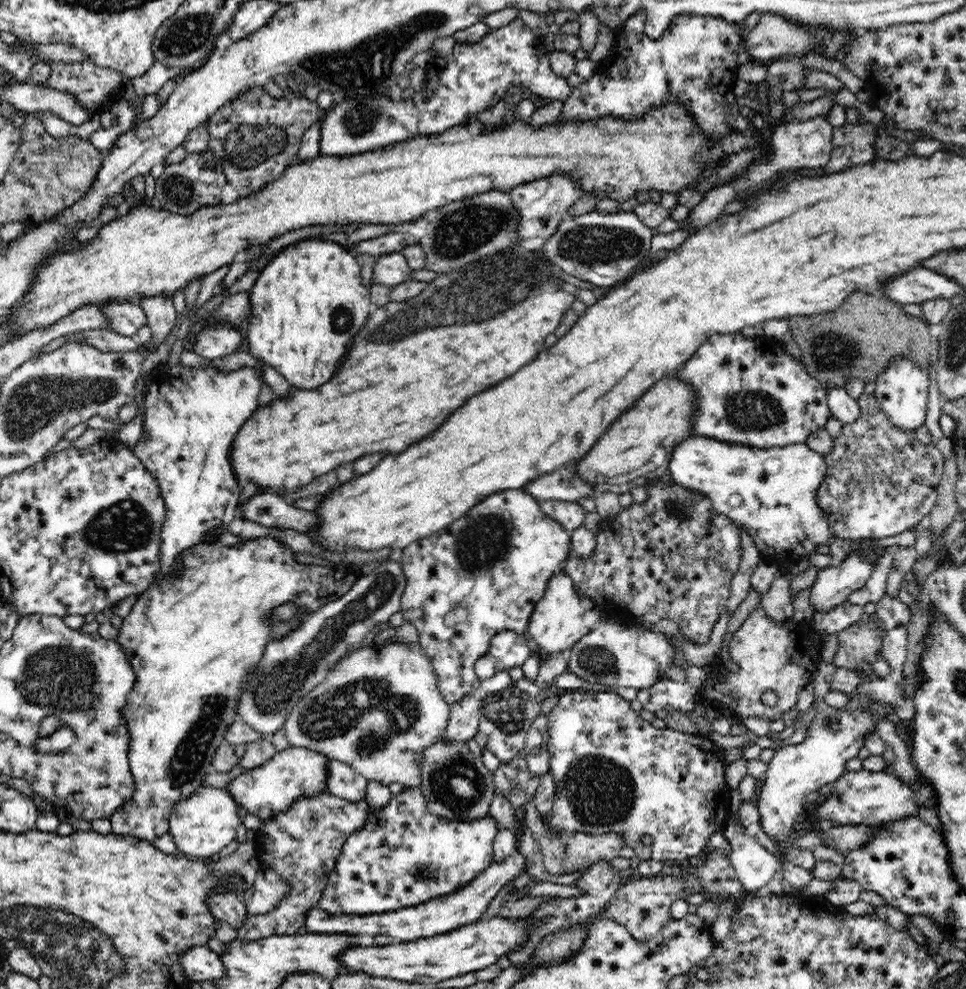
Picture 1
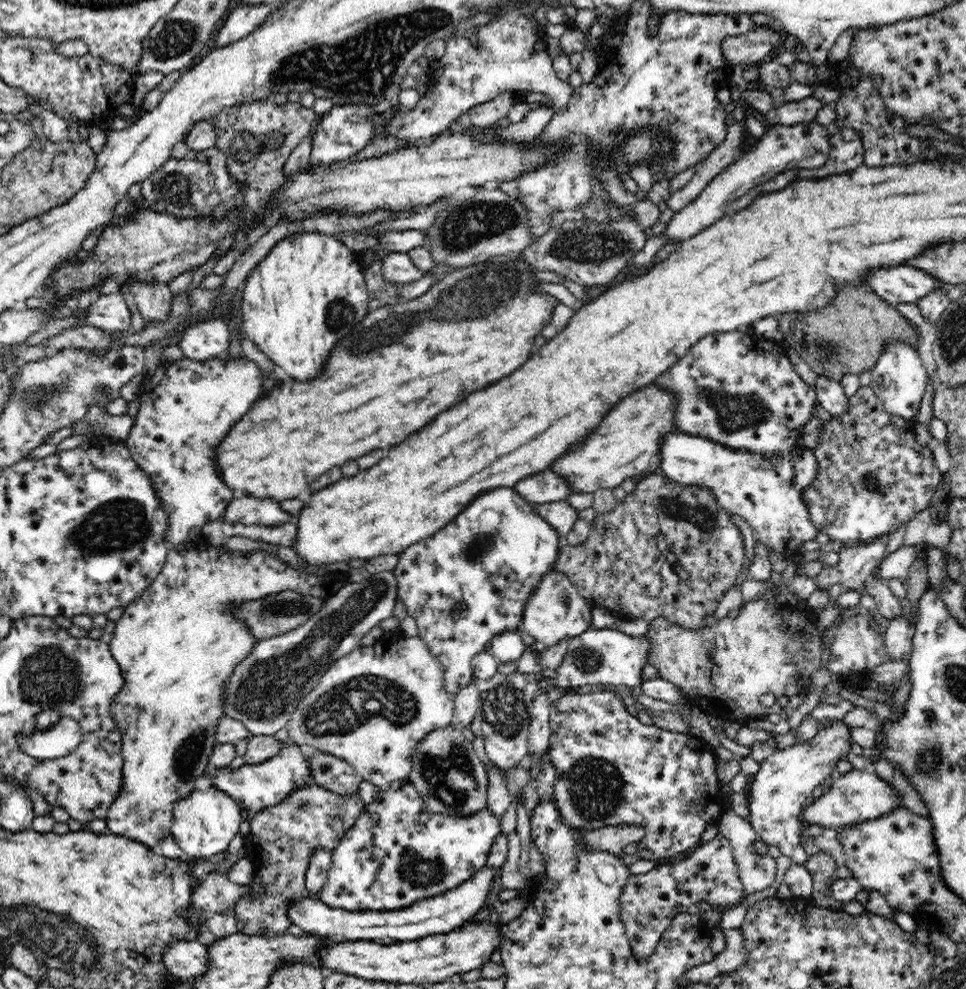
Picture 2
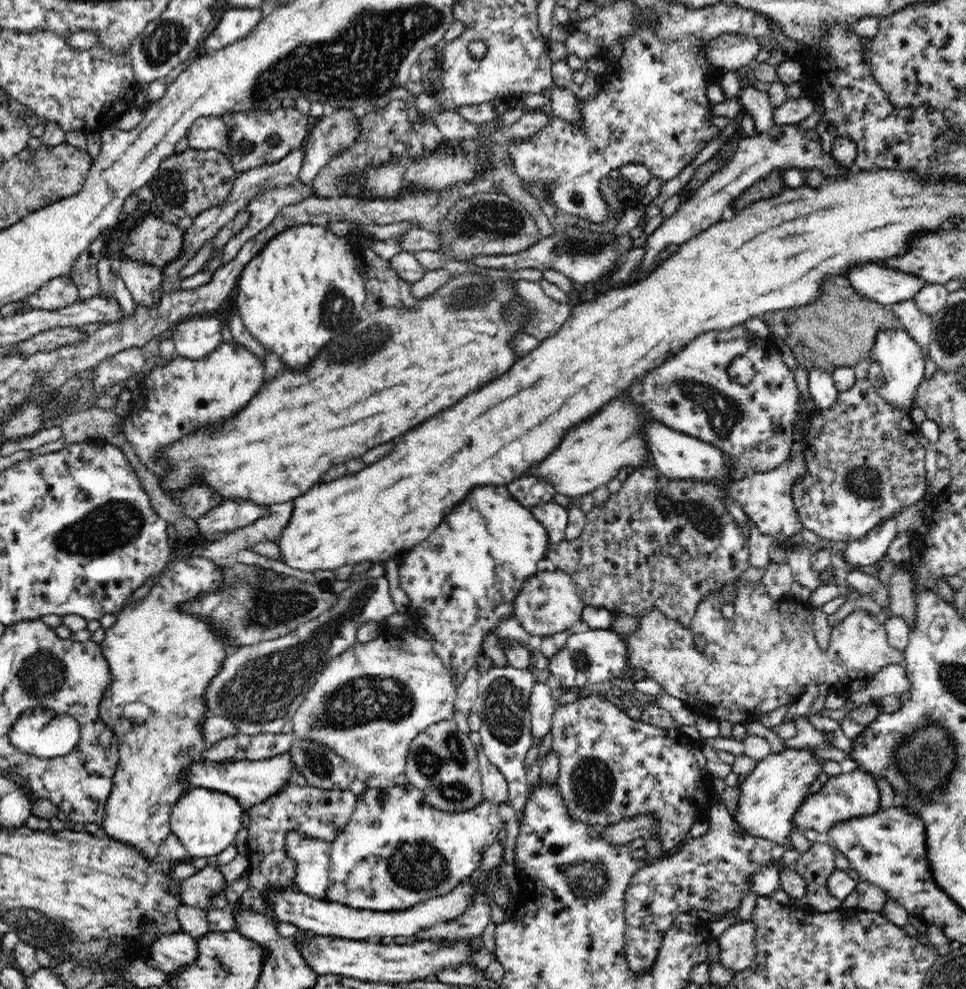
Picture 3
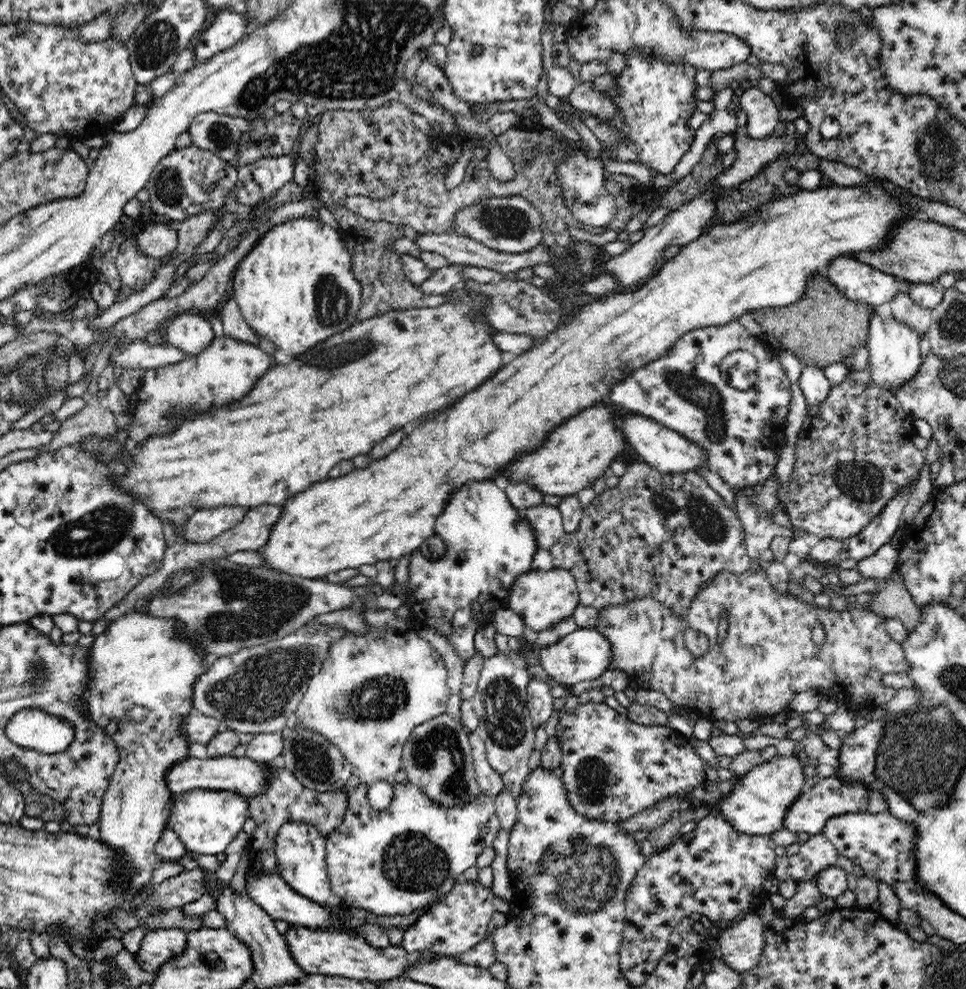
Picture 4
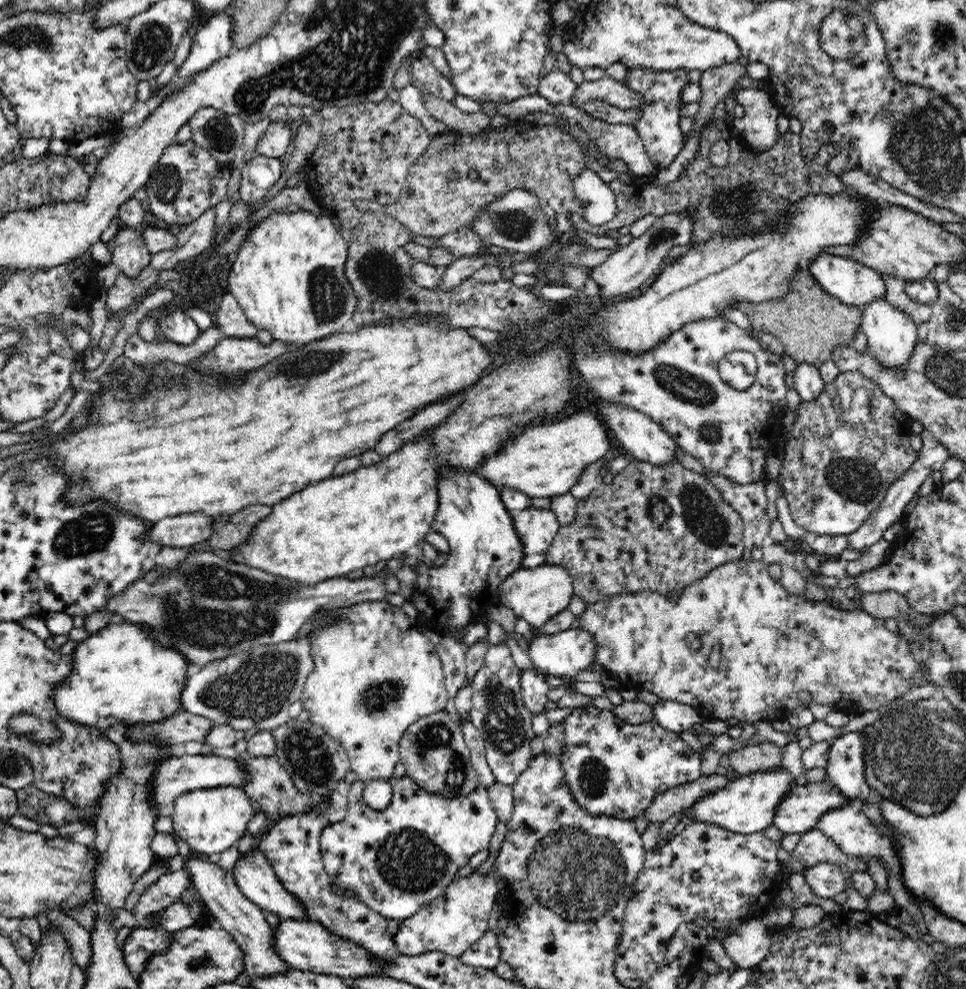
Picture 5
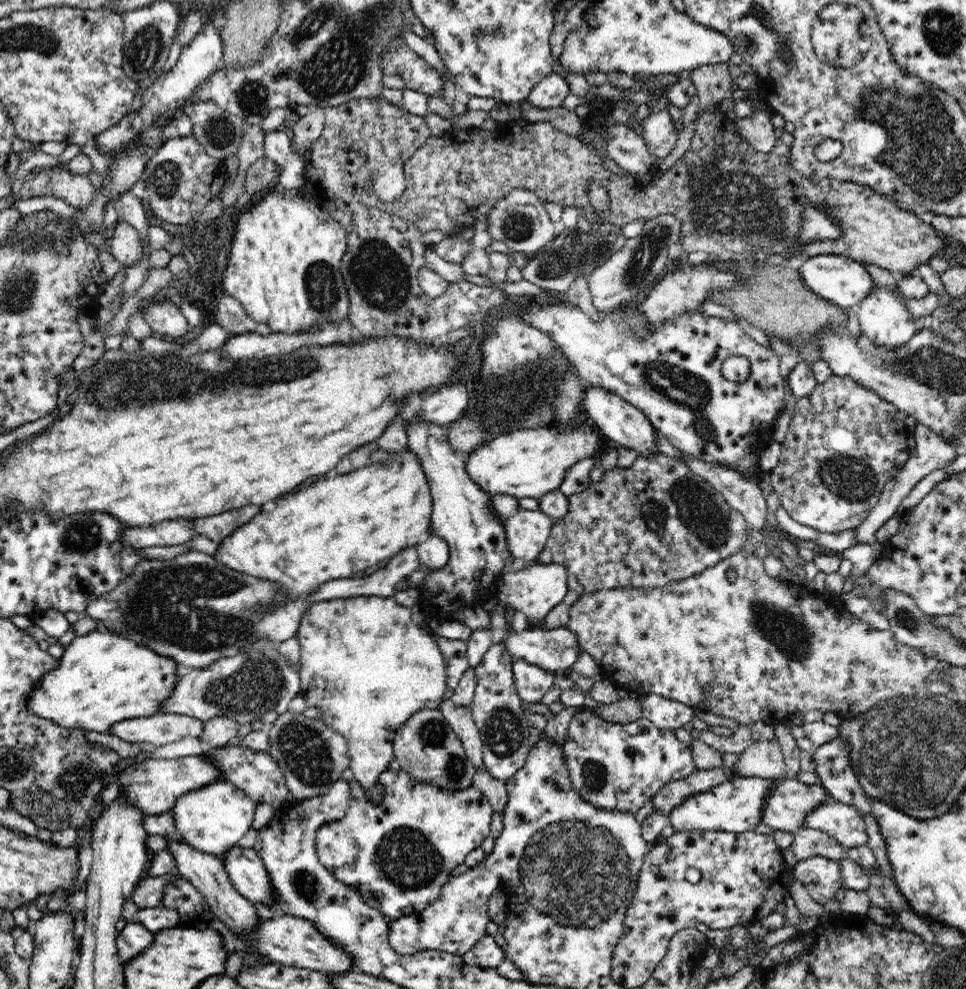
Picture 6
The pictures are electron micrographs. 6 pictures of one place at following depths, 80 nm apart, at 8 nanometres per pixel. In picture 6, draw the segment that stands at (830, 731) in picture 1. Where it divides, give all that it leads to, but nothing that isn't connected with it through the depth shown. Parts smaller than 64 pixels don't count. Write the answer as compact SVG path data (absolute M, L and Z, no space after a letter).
M756 775L735 776L717 787L686 798L669 812L670 824L675 832L684 830L720 830L733 833L746 833L764 820L764 806L774 794L774 780L766 780Z

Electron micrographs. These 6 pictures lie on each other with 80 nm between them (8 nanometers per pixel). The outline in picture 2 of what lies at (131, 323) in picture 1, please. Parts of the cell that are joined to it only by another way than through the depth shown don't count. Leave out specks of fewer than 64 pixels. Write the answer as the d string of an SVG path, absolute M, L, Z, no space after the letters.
M121 294L97 295L95 302L81 316L84 326L93 326L115 333L132 333L128 305Z

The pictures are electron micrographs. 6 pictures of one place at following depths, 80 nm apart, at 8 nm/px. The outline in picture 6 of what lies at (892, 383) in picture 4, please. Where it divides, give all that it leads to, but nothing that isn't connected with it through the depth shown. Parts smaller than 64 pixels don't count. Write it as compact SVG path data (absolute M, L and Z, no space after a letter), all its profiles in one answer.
M877 290L854 307L861 332L879 348L898 350L917 330L910 309L894 292Z

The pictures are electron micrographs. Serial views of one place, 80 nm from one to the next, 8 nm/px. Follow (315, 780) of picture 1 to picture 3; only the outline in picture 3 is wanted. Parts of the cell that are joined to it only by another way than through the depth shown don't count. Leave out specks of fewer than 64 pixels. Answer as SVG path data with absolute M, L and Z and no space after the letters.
M288 751L258 762L247 759L238 762L196 762L190 770L186 770L189 788L195 786L229 794L238 800L246 812L254 804L263 803L267 798L277 796L285 788L285 784L294 779L300 780L298 768L294 767L292 754Z

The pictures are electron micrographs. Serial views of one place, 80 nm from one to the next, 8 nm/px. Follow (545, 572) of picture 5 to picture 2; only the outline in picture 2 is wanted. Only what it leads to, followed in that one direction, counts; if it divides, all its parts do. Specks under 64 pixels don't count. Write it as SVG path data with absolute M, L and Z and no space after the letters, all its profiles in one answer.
M552 570L542 578L538 590L528 600L521 626L535 641L548 648L560 640L570 641L584 634L592 620L592 609L592 604L582 598L576 585L563 572Z

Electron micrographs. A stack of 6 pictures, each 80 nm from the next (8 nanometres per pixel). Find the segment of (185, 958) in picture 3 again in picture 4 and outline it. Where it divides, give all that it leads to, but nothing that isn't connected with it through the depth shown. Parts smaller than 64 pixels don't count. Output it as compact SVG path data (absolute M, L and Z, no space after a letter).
M180 928L148 931L144 938L142 938L140 949L133 954L138 966L140 966L142 970L146 970L146 972L155 972L158 966L164 964L167 960L170 960L170 957L182 954L187 943L186 933L187 931Z

